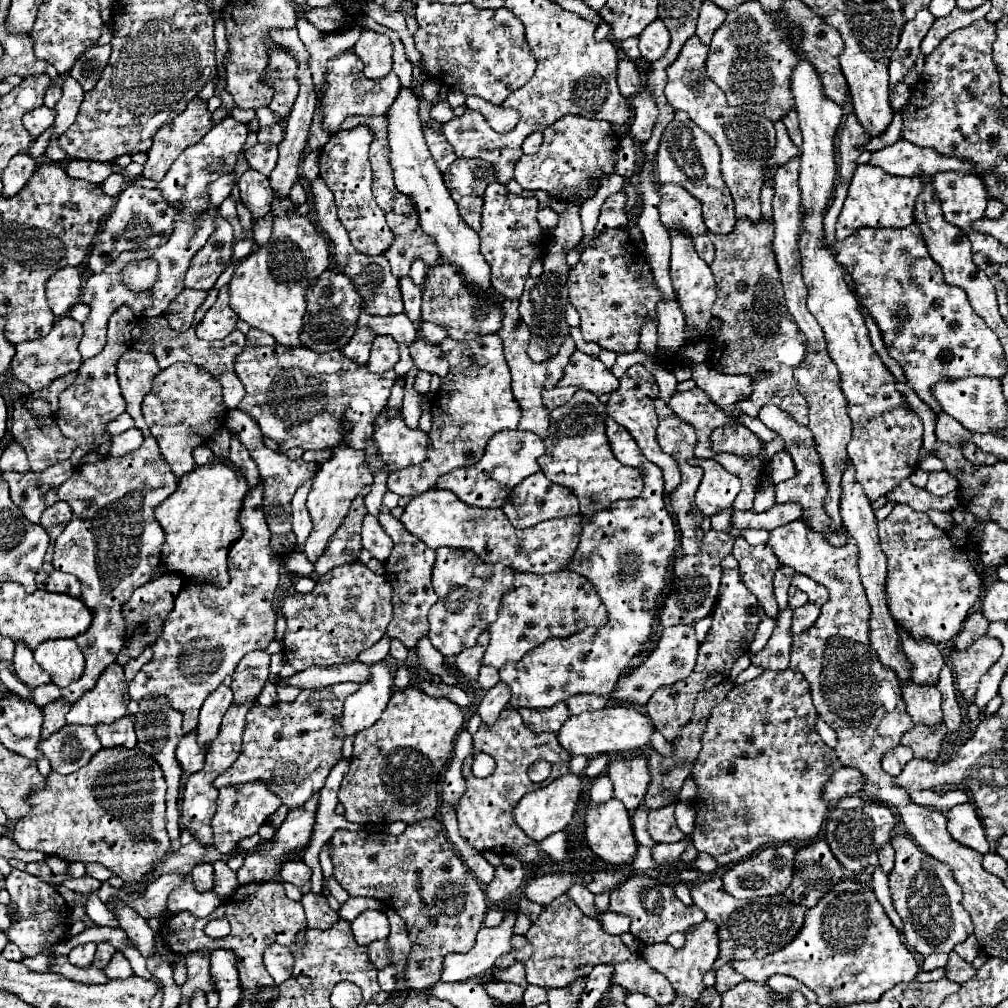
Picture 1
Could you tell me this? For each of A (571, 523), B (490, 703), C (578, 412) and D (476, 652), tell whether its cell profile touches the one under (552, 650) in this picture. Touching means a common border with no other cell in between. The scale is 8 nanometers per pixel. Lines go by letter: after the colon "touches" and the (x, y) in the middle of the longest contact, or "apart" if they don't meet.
A: touches (577, 544)
B: touches (508, 687)
C: touches (620, 463)
D: apart

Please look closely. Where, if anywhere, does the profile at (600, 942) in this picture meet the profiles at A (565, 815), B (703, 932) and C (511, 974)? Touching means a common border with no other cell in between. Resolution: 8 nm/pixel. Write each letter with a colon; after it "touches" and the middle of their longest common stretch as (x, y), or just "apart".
A: apart
B: touches (658, 970)
C: touches (525, 974)

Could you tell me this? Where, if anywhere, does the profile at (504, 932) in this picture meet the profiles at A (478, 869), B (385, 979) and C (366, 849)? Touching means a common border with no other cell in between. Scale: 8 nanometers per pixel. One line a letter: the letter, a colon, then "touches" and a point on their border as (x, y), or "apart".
A: apart
B: apart
C: touches (459, 952)

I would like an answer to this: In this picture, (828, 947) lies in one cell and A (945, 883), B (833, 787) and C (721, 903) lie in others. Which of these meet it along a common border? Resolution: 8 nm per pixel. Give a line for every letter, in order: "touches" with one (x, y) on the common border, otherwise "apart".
A: touches (905, 943)
B: apart
C: touches (774, 951)

